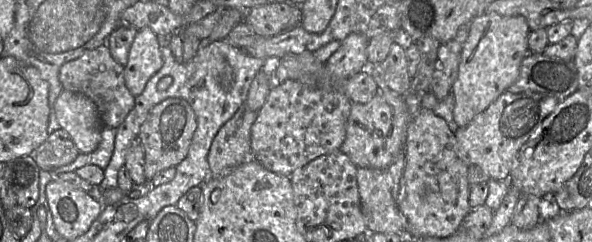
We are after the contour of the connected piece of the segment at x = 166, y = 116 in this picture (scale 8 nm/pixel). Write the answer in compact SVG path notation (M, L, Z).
M166 98L149 111L138 134L138 140L144 149L147 182L160 171L176 167L186 157L196 128L194 110L184 99Z

